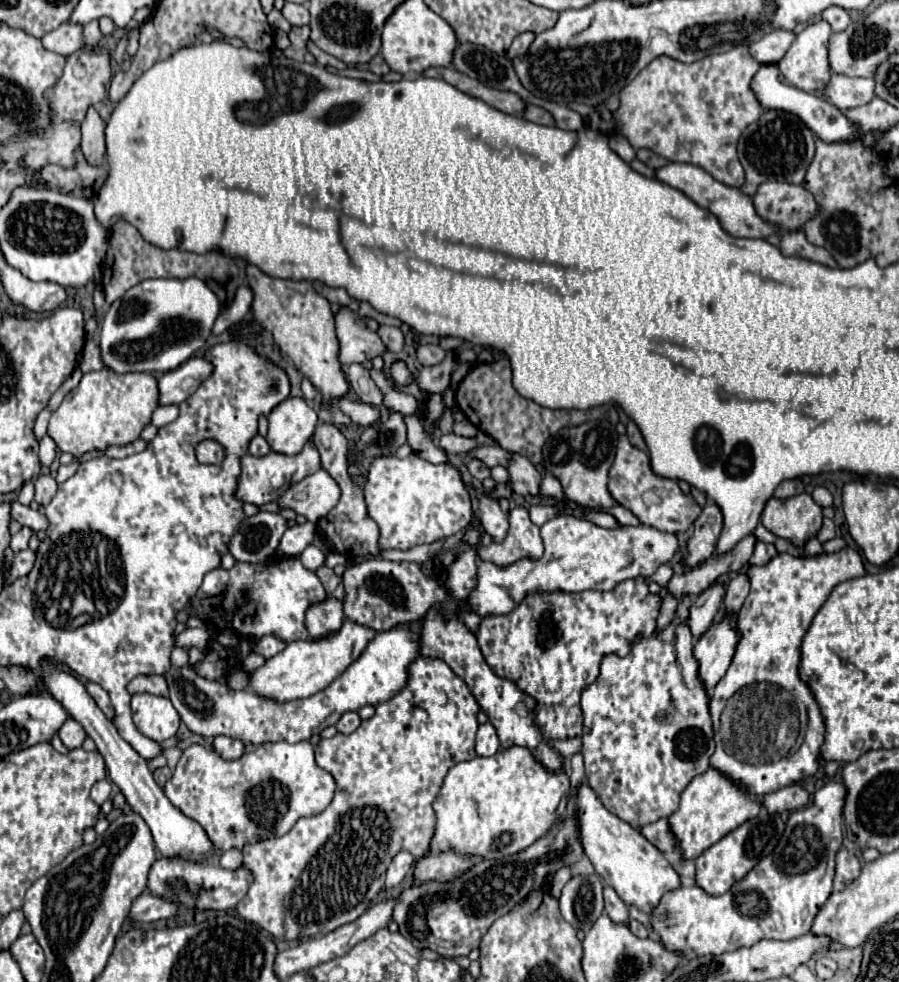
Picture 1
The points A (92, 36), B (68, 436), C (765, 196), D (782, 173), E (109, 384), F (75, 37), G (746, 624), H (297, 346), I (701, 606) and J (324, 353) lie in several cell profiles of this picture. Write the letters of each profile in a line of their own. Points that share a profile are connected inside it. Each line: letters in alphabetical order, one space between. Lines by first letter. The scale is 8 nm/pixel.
A
B E
C
D
F
G
H J
I

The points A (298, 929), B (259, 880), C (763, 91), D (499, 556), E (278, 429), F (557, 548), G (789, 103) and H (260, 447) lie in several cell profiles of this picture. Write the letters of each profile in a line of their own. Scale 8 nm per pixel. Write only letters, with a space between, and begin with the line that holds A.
A B
C G
D
E
F
H

